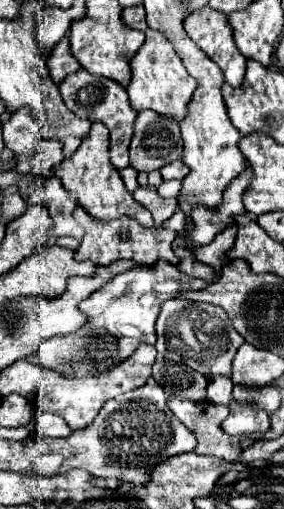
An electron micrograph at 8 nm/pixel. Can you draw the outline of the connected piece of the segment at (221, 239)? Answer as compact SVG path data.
M227 227L225 231L221 231L209 245L203 245L203 247L193 247L193 257L199 259L201 263L209 265L215 269L217 277L221 275L221 269L223 265L227 263L227 257L225 257L225 251L229 247L233 247L235 243L235 235L237 235L237 227Z

